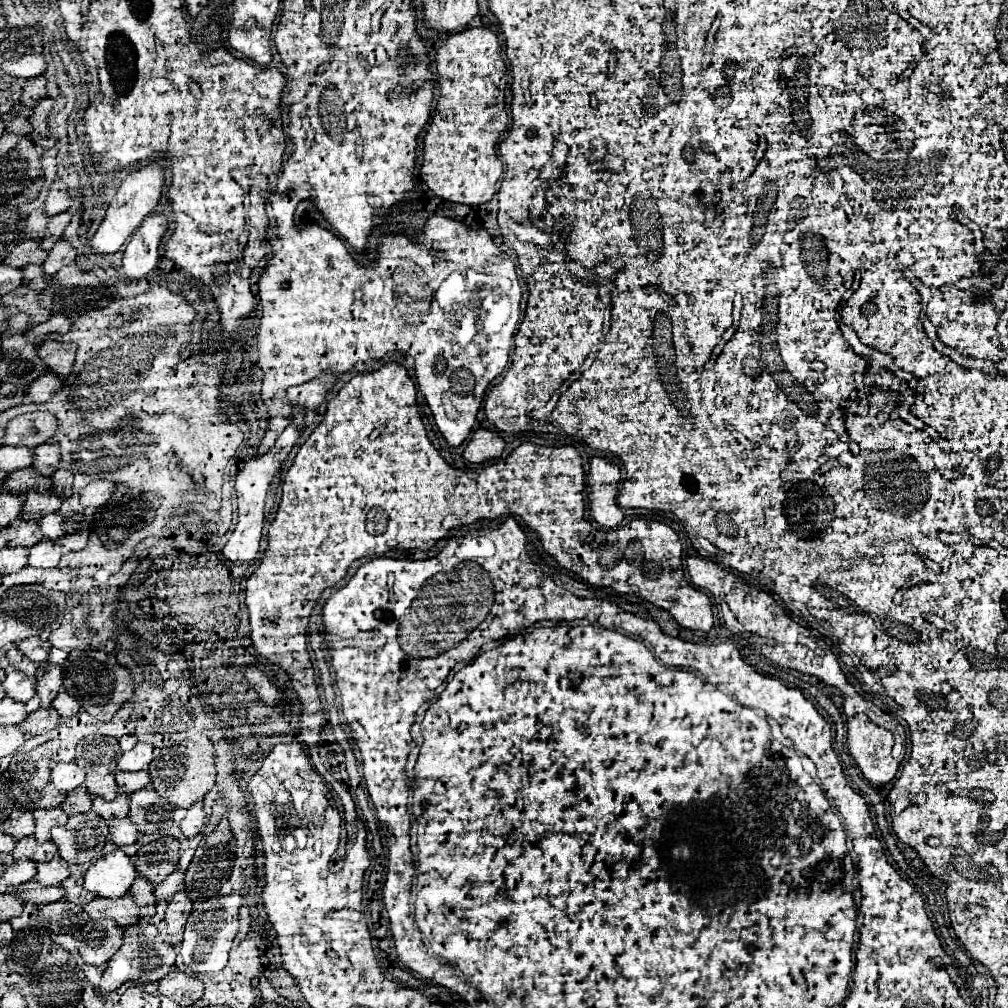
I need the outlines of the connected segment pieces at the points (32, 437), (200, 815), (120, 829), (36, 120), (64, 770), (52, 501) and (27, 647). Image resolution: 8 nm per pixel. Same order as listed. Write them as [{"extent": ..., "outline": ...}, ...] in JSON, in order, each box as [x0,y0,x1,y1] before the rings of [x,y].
[{"extent":[4,412,58,448],"outline":[[[52,412],[22,414],[6,426],[4,444],[36,448],[36,446],[48,442],[50,438],[54,438],[56,428],[58,428],[58,420]]]},{"extent":[182,802,206,838],"outline":[[[196,802],[196,804],[188,810],[186,818],[182,820],[182,832],[184,832],[188,838],[198,836],[200,830],[202,830],[202,826],[204,826],[204,816],[206,816],[206,812],[204,812],[204,808],[202,808],[202,802]]]},{"extent":[110,818,140,846],"outline":[[[118,818],[118,820],[110,822],[110,840],[116,846],[134,844],[138,838],[140,838],[140,832],[130,818]]]},{"extent":[30,98,54,136],"outline":[[[52,98],[42,100],[34,108],[34,114],[30,118],[30,124],[32,124],[36,136],[48,136],[48,114],[52,112],[52,108],[54,108],[54,100]]]},{"extent":[52,762,86,792],"outline":[[[70,762],[70,764],[52,764],[52,784],[58,790],[70,792],[70,790],[82,786],[84,778],[86,778],[86,772],[82,768],[78,768],[74,762]]]},{"extent":[20,490,62,520],"outline":[[[30,490],[22,498],[24,498],[24,510],[20,518],[24,520],[40,520],[46,514],[58,512],[62,504],[62,498],[58,498],[56,494],[40,494],[38,490]]]},{"extent":[18,638,52,662],"outline":[[[26,638],[24,642],[18,644],[20,652],[24,656],[28,656],[30,660],[36,660],[36,662],[48,662],[48,654],[50,654],[50,648],[52,644],[48,640],[42,640],[42,638]]]}]

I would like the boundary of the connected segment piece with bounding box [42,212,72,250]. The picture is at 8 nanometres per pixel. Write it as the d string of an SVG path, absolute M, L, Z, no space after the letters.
M62 212L62 214L56 214L50 218L50 224L48 224L48 236L42 240L42 246L44 250L52 250L54 244L64 236L64 230L66 226L72 222L72 214L70 212Z

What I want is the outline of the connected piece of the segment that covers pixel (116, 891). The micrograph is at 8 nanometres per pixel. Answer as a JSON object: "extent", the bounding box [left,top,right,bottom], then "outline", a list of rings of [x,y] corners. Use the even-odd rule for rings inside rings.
{"extent":[84,850,138,898],"outline":[[[114,850],[88,868],[84,874],[84,888],[96,892],[100,898],[122,898],[136,876],[138,872],[130,856],[122,850]]]}

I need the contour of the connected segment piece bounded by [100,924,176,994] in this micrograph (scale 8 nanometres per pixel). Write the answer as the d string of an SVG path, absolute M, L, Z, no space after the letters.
M152 924L128 926L122 950L118 950L118 954L114 954L114 958L106 964L106 970L104 970L104 976L100 982L100 992L102 994L114 992L116 988L120 988L128 980L140 980L142 984L160 982L174 966L174 960L176 960L174 944L164 942L160 932L156 930L156 926L152 926Z

